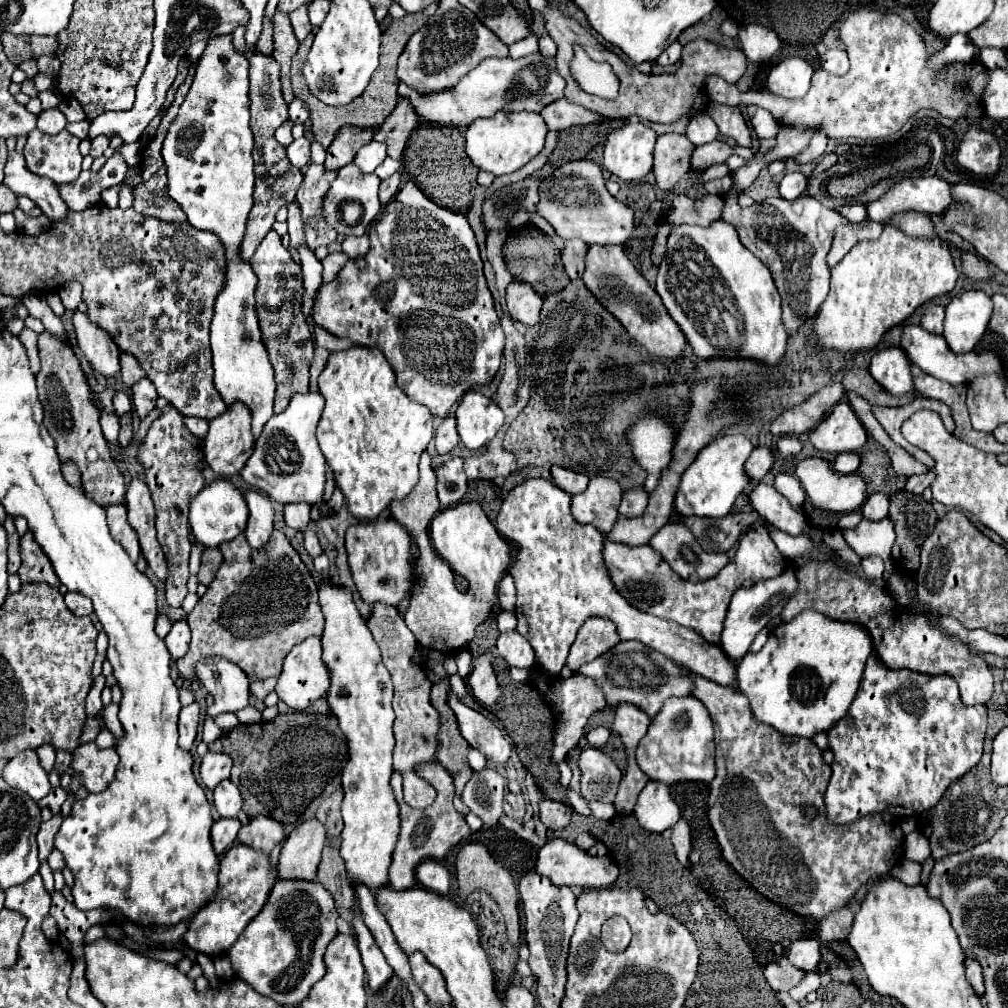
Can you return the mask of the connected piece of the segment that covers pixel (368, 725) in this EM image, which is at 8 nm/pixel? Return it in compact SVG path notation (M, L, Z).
M322 582L320 586L320 606L326 618L324 634L322 634L322 662L330 672L330 688L326 694L328 708L332 716L338 718L338 726L348 742L348 762L342 770L342 788L344 788L344 802L342 802L342 818L344 818L344 832L342 832L342 858L346 860L350 884L366 884L372 892L378 886L386 886L386 870L390 866L390 854L394 850L394 842L398 836L398 804L394 802L394 794L390 790L390 776L392 768L392 752L394 752L394 710L392 710L392 680L382 662L380 648L374 642L366 620L358 614L350 594L342 588Z

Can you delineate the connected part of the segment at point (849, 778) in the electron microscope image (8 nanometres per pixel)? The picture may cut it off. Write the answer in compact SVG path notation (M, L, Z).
M872 652L848 714L826 732L830 750L834 752L834 762L830 766L832 776L824 794L828 824L848 826L868 814L890 812L890 808L890 814L896 818L912 818L924 810L930 810L952 782L962 778L980 762L986 724L986 706L962 704L958 682L954 682L952 676L930 676L908 668L890 670Z

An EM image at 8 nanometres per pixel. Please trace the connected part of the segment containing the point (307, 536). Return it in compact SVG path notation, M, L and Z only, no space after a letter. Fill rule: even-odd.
M309 525L308 530L304 533L304 545L307 552L313 558L319 556L323 552L316 531L312 525Z

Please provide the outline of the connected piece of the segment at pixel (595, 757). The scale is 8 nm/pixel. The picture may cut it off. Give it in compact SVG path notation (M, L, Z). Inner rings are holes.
M586 748L580 754L580 790L586 800L612 804L622 780L614 760L598 748Z

